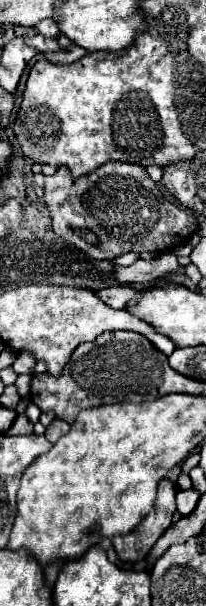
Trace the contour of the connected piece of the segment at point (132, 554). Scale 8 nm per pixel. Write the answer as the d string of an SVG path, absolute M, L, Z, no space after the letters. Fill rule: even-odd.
M161 479L153 511L131 533L113 537L113 547L121 561L135 563L147 557L151 547L171 525L171 517L175 513L175 493L177 493L175 483L169 479Z

